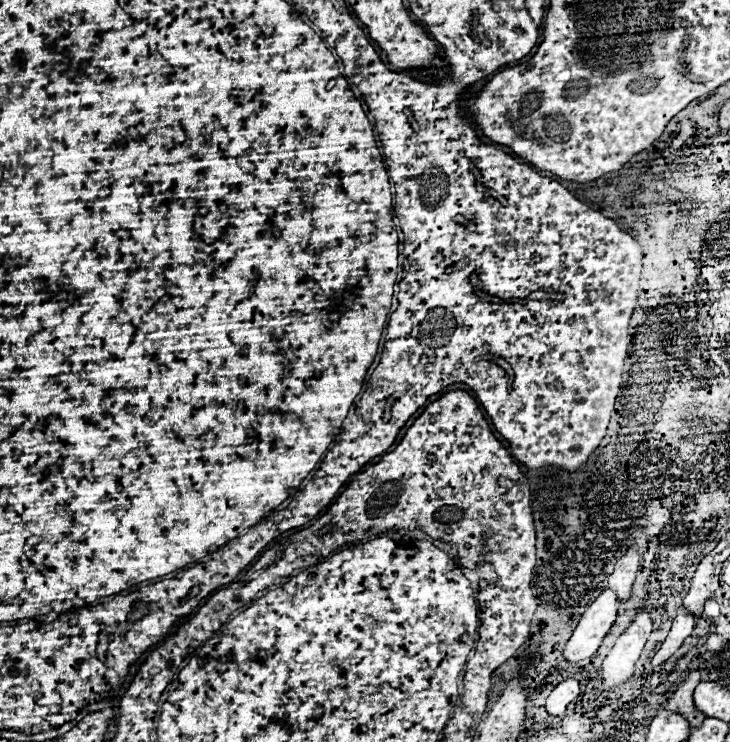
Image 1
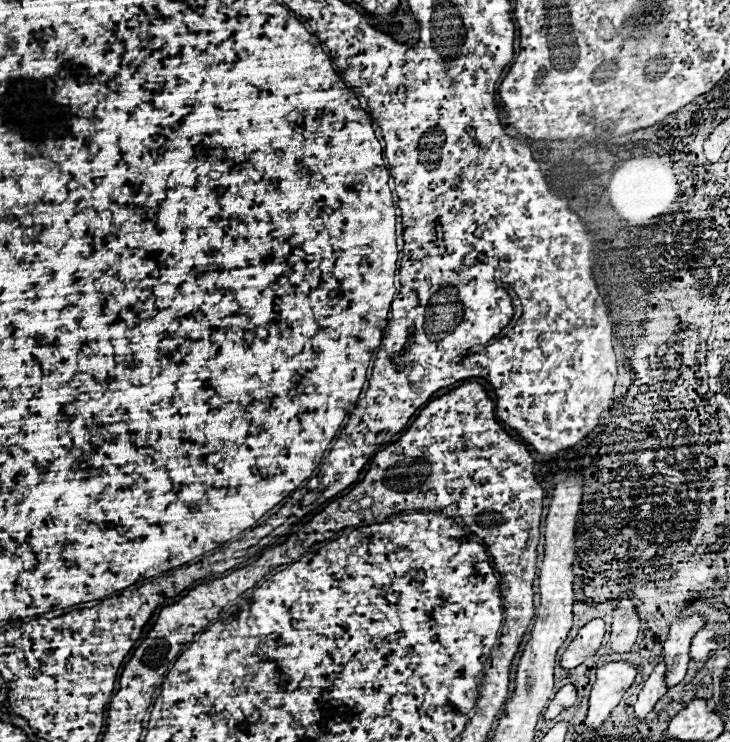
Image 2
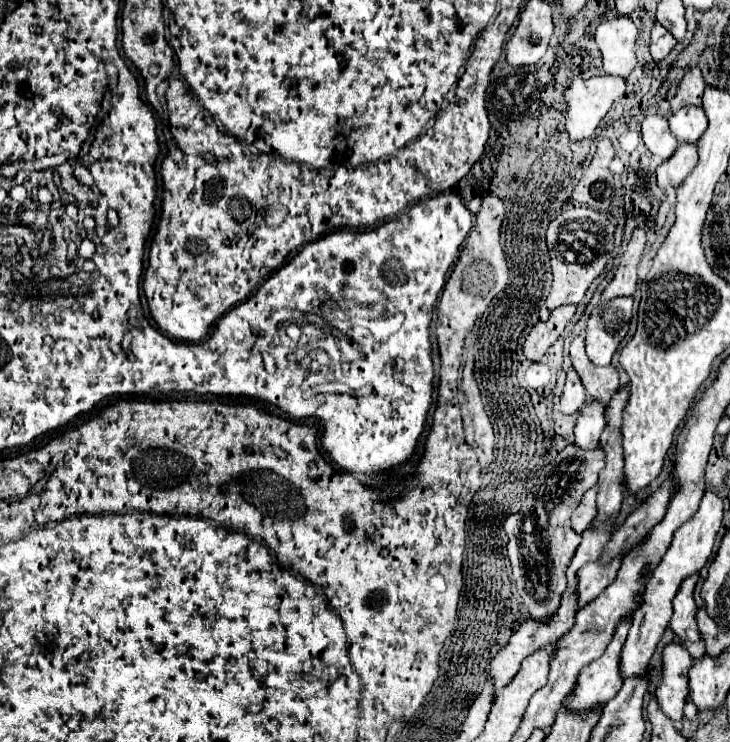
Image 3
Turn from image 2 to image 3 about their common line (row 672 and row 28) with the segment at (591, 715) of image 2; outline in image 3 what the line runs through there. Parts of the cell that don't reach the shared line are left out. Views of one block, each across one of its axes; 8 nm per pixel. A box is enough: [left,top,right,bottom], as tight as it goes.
[596,16,638,78]

